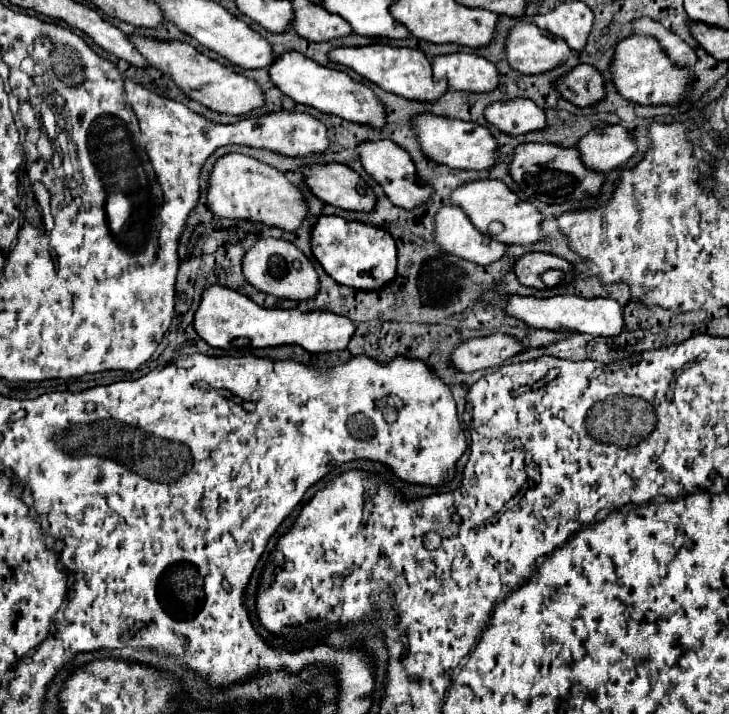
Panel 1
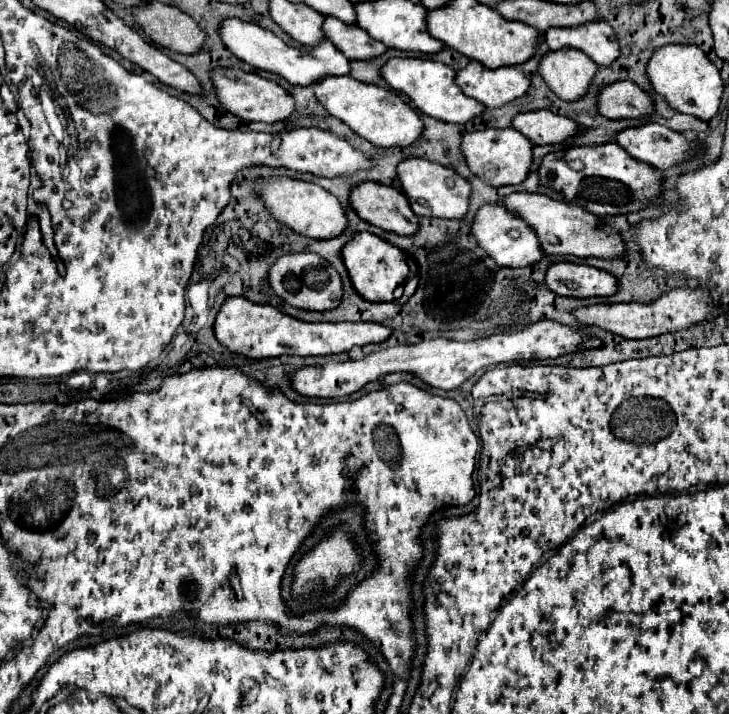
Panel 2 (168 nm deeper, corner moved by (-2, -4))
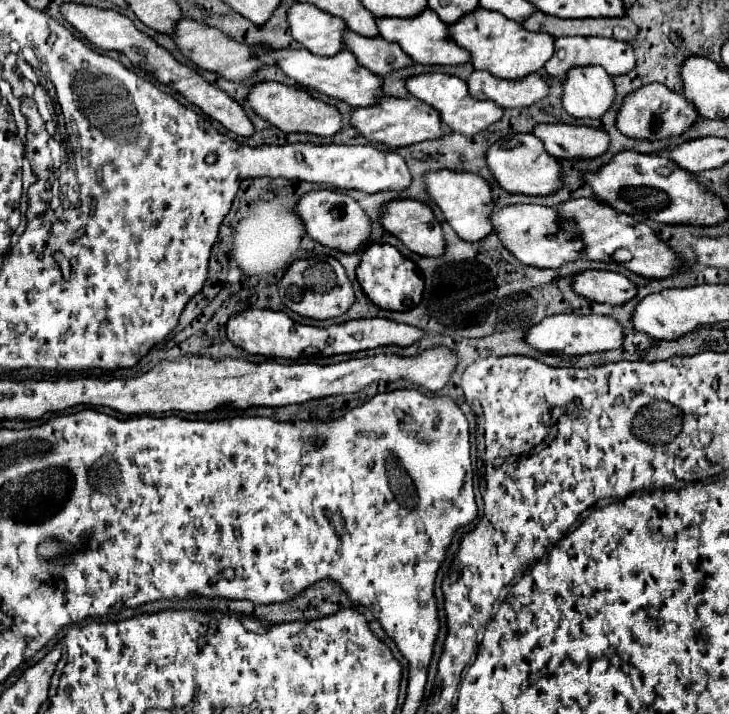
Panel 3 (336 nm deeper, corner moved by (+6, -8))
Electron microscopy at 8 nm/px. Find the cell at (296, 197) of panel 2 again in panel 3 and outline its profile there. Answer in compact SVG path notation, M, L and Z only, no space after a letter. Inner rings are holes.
M334 190L306 192L296 202L294 212L302 220L306 234L326 248L334 248L334 250L342 250L342 252L354 252L354 250L362 250L370 242L368 240L370 222L366 218L364 210L358 206L356 200L352 200L344 192L334 192Z

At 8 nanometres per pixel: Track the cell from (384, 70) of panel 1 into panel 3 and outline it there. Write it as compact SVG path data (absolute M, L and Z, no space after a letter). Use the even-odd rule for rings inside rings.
M426 72L418 76L410 76L406 78L406 90L410 96L432 106L440 114L442 124L446 124L452 132L458 134L466 134L466 136L478 134L484 128L488 128L492 122L502 118L502 108L498 108L494 102L488 100L470 98L470 94L466 94L466 82L456 76L448 76L442 72Z

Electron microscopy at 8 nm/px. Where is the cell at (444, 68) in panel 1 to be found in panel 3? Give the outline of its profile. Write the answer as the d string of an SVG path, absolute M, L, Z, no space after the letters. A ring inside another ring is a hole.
M472 72L466 80L472 98L486 98L500 108L524 108L548 94L548 84L540 74L528 74L518 80L502 80L488 72Z

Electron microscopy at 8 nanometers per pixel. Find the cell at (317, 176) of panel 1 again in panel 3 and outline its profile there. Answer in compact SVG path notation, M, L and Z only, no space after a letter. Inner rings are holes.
M392 200L382 206L380 224L420 256L440 256L444 234L430 206L418 200Z

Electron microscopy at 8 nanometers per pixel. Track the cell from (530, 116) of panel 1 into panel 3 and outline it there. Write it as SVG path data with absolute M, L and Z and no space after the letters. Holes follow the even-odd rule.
M538 124L532 134L542 140L554 158L592 158L608 148L608 134L598 128L574 124Z

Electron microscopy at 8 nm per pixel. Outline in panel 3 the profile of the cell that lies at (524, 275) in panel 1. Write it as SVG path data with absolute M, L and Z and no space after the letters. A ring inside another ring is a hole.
M586 270L572 276L572 290L590 300L602 304L624 304L636 296L636 284L622 274L606 270Z

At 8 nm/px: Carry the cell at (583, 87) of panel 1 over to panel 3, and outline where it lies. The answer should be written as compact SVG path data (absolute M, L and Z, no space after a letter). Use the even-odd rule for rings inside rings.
M652 82L638 88L638 92L630 92L622 100L622 106L616 116L616 128L630 138L660 140L660 138L670 138L686 132L696 118L698 114L694 112L694 108L690 108L690 104L686 104L686 98L682 94L674 94L666 86Z

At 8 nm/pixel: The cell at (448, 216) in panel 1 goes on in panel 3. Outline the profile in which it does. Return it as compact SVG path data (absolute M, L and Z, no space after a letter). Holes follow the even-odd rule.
M512 204L492 210L490 224L502 246L522 264L536 268L560 268L566 262L578 260L582 244L572 240L570 236L558 232L558 214L554 208L538 206L538 204Z

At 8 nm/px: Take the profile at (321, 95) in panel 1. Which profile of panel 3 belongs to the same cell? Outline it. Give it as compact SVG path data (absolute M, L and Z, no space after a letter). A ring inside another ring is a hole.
M382 96L372 106L354 108L350 112L350 122L366 140L384 144L388 148L402 148L402 146L418 144L418 142L424 142L426 138L430 140L444 134L442 122L438 120L438 112L434 112L434 108L430 108L428 104L422 104L416 98Z

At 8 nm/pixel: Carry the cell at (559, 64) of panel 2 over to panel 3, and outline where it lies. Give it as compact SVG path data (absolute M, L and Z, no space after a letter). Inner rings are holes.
M598 66L570 68L562 80L562 106L574 118L598 118L614 100L612 78Z

